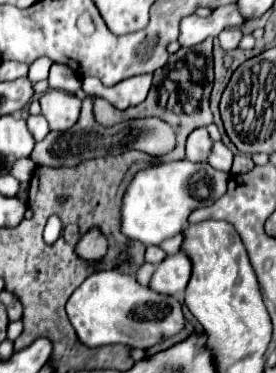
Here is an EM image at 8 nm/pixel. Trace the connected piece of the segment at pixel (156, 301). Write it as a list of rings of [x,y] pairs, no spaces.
[[[116,269],[94,271],[88,275],[68,299],[66,313],[80,341],[84,341],[88,347],[122,343],[128,347],[148,349],[158,341],[176,335],[184,327],[182,305],[176,297],[142,287],[134,275],[126,275]]]

